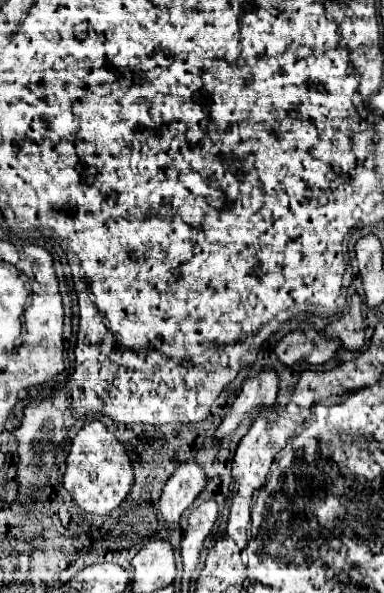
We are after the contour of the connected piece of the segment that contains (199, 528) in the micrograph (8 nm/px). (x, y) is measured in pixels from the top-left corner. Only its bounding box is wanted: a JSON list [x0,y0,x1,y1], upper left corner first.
[181,501,217,573]

